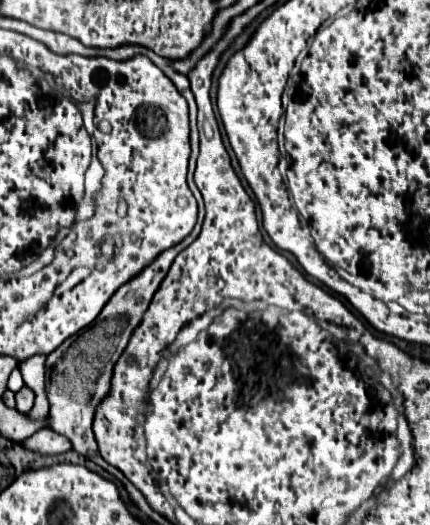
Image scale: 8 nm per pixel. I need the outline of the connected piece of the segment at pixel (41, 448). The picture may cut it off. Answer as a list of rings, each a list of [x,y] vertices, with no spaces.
[[[40,430],[34,436],[30,436],[30,440],[24,442],[24,448],[38,450],[42,454],[58,454],[58,452],[70,450],[72,442],[66,436],[60,436],[52,430]]]

